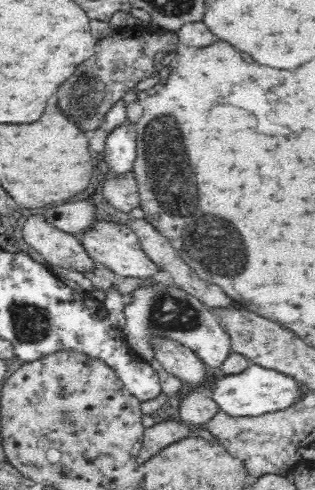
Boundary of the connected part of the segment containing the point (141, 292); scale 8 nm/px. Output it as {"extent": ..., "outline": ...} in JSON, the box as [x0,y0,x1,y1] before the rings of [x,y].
{"extent":[123,282,230,370],"outline":[[[159,282],[138,287],[130,295],[133,300],[125,304],[123,333],[131,351],[135,351],[144,361],[154,359],[154,351],[150,346],[153,338],[179,341],[191,349],[205,366],[217,370],[230,355],[230,337],[206,301],[180,289],[176,284],[163,285]]]}

